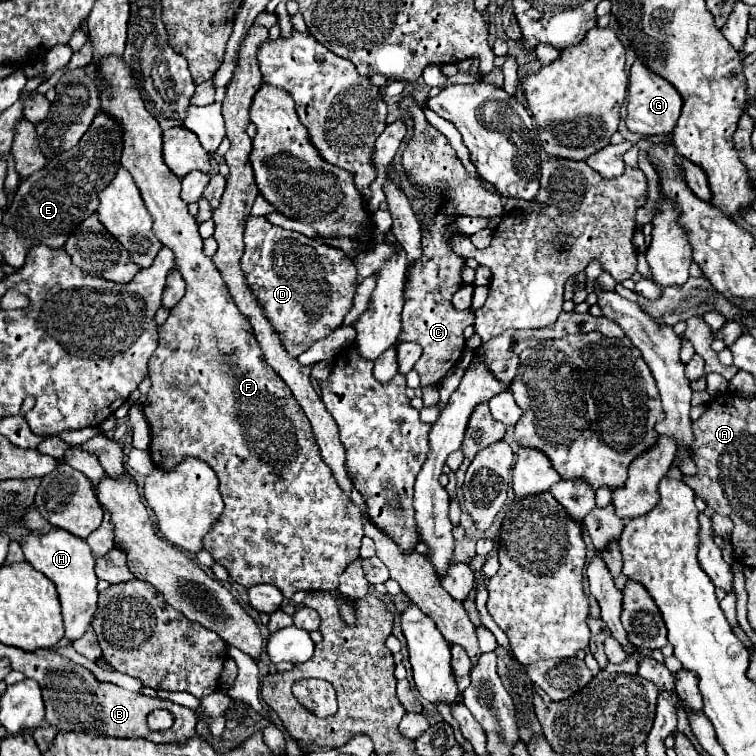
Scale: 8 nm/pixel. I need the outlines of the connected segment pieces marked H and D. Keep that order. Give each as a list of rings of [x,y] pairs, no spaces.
[[[52,527],[52,531],[48,533],[28,531],[20,539],[20,547],[24,551],[24,559],[56,585],[62,605],[62,617],[66,625],[66,639],[74,641],[80,635],[84,635],[84,631],[92,621],[98,601],[98,589],[96,589],[98,577],[94,573],[94,555],[88,543],[82,541],[80,537],[74,537],[72,533],[66,533],[64,529]]]
[[[252,215],[246,219],[244,245],[240,265],[288,355],[298,357],[314,341],[328,337],[342,325],[344,315],[352,307],[358,273],[340,249],[332,249],[320,239],[280,229],[264,217]]]

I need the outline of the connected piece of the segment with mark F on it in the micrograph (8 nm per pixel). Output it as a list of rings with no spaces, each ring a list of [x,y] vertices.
[[[108,55],[96,65],[96,73],[106,91],[100,91],[100,109],[116,119],[124,131],[122,165],[130,171],[142,201],[154,219],[154,235],[162,245],[174,251],[174,261],[186,281],[186,295],[170,311],[166,323],[158,329],[160,341],[148,361],[152,387],[144,403],[144,415],[152,429],[150,455],[156,467],[172,469],[184,457],[206,461],[220,481],[224,511],[204,535],[204,549],[216,563],[228,569],[230,579],[252,587],[256,583],[276,585],[286,599],[296,591],[338,589],[338,577],[344,567],[358,559],[364,537],[362,511],[338,487],[330,467],[322,461],[308,417],[296,403],[290,387],[268,367],[248,319],[238,311],[228,287],[214,261],[202,251],[198,223],[180,199],[180,179],[172,175],[162,159],[162,129],[146,111],[132,79],[132,69],[122,57]]]

